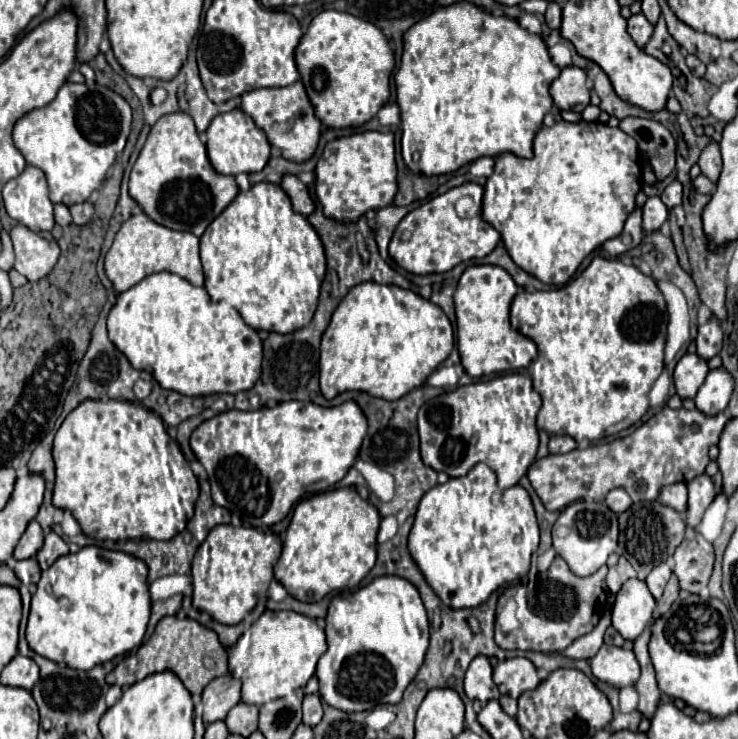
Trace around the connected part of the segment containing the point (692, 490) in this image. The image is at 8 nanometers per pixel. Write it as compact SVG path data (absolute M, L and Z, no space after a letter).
M707 474L693 478L687 484L687 488L689 488L689 500L687 500L687 510L685 510L685 524L689 528L695 528L701 522L707 506L715 500L717 492Z

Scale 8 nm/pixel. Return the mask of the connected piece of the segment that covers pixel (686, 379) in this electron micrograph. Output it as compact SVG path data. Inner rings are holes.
M685 354L677 366L675 366L675 388L677 394L685 400L685 398L695 398L697 390L701 388L701 384L705 382L709 368L707 362L703 358L699 358L697 354Z

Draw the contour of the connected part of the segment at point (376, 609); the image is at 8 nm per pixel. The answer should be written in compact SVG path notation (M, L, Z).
M377 576L373 578L373 582L369 582L367 586L359 588L357 592L349 592L349 594L337 594L333 596L331 604L329 604L329 612L327 612L327 626L325 626L325 634L327 634L327 652L319 658L317 662L317 678L319 678L319 694L323 698L323 702L327 702L333 708L345 710L345 712L363 712L363 710L371 710L379 704L397 704L403 696L403 690L409 686L409 682L415 678L419 666L423 664L427 646L429 646L429 620L427 620L427 612L423 606L423 600L419 596L419 590L405 578L401 576Z

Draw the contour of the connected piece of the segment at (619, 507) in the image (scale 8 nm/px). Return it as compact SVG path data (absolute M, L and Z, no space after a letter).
M613 488L609 494L607 494L607 506L615 512L615 514L621 514L625 512L629 506L631 506L631 498L629 494L623 490L623 488Z

